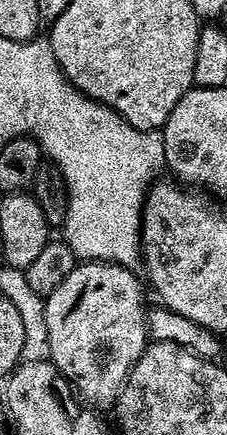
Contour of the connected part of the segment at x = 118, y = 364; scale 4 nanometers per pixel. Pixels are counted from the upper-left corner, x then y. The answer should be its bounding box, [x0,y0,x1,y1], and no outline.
[43,260,150,412]

